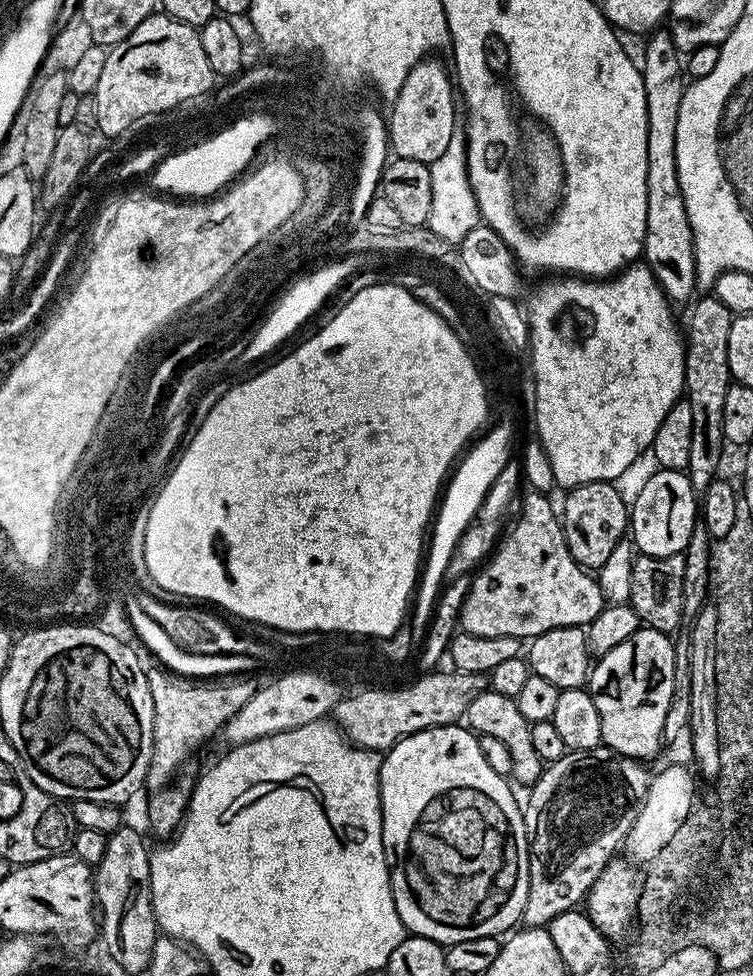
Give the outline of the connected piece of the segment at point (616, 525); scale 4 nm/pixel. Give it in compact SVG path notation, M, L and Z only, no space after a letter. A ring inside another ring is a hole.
M599 480L589 484L579 484L571 489L564 500L562 523L566 546L574 562L585 570L598 570L610 558L614 546L625 539L630 528L630 504L615 483Z

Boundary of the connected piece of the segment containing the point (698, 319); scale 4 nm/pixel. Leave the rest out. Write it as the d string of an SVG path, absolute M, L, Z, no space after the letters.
M715 295L693 303L693 310L685 325L684 351L684 398L693 411L693 433L690 440L690 462L686 469L691 478L691 486L698 494L703 494L718 476L720 455L726 443L722 434L723 403L732 383L729 374L729 334L733 313L723 306Z

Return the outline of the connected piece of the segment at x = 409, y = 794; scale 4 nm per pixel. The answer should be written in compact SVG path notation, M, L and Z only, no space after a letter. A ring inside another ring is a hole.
M459 723L415 732L402 738L395 746L383 753L380 761L380 825L384 857L390 869L392 897L396 903L400 921L411 935L430 938L434 942L447 946L470 938L486 938L487 936L500 938L511 933L521 923L528 897L528 835L524 825L521 801L516 801L511 787L513 788L513 785L505 777L494 774L494 770L490 770L486 758L482 758L479 739L467 727Z

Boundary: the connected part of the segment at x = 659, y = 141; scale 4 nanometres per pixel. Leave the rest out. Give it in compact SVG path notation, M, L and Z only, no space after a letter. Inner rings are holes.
M667 30L653 31L647 40L644 64L642 60L646 86L646 234L642 260L669 301L691 301L692 291L698 288L694 234L690 230L676 162L678 110L686 87L682 75L682 53L674 46L672 34Z

